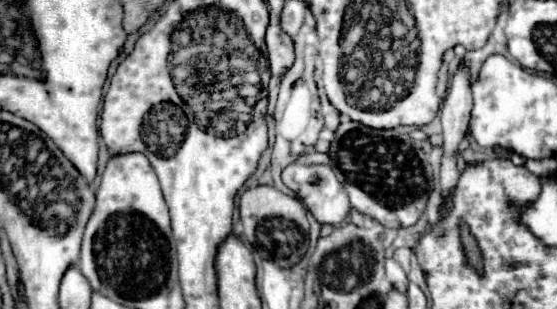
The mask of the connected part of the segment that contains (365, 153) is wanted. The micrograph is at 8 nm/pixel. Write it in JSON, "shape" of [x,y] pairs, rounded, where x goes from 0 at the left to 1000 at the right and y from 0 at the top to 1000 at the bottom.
{"shape":[[[645,398],[609,405],[591,482],[594,540],[627,631],[630,670],[698,741],[745,728],[781,605],[777,553],[752,456],[716,417],[659,417]]]}

